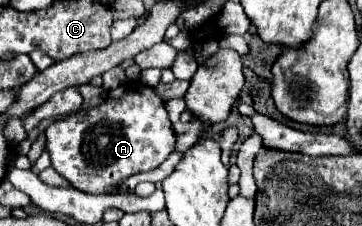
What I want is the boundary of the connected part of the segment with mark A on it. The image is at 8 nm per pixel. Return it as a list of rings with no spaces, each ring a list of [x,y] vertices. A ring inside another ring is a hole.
[[[129,80],[119,88],[113,88],[109,96],[95,108],[69,114],[61,120],[55,120],[47,130],[47,152],[51,154],[53,168],[69,180],[69,184],[87,194],[107,194],[127,176],[137,172],[149,172],[157,168],[171,152],[175,144],[175,132],[165,110],[165,102],[157,98],[155,90],[141,84],[139,80]]]

